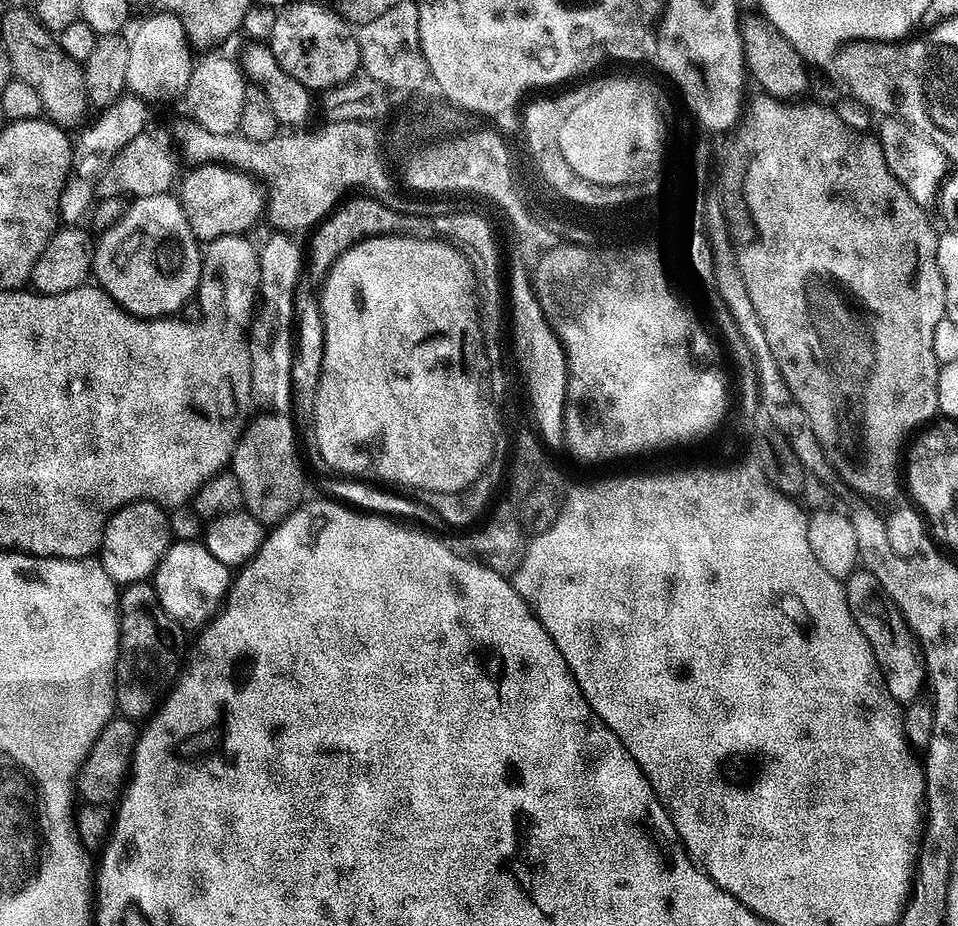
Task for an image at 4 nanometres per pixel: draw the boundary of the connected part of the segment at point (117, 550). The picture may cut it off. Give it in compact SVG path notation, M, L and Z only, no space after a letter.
M139 500L122 506L108 519L98 559L117 586L138 584L147 581L155 573L171 543L173 538L168 525L168 512L159 504Z

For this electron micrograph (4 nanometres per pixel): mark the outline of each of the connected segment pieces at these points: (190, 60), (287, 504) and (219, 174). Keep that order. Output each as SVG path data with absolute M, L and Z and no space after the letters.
M157 11L154 14L138 23L130 22L122 33L128 43L127 50L130 51L125 89L150 104L181 97L189 85L194 63L194 54L182 22L169 12Z
M264 414L245 427L232 451L230 471L242 486L243 507L265 526L275 526L285 520L302 503L300 495L304 492L304 472L300 460L292 456L291 419L280 414Z
M199 164L187 170L189 172L185 176L183 173L178 184L178 199L197 241L207 242L219 236L238 236L247 233L247 228L255 226L256 218L259 214L261 217L265 209L266 198L247 175L221 164Z

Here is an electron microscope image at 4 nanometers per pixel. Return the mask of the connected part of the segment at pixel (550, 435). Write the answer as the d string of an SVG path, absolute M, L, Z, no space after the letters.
M517 274L509 275L506 280L508 283L508 296L510 298L510 308L508 314L516 324L516 342L522 338L521 348L524 350L524 362L526 362L526 374L528 374L528 384L532 386L532 400L533 406L529 407L530 415L533 416L537 435L545 449L549 451L562 448L564 443L564 412L565 412L565 398L568 393L568 374L567 364L565 362L565 354L558 342L556 336L552 332L552 328L545 320L545 315L542 314L541 307L538 305L536 293L532 289L531 275L530 274Z

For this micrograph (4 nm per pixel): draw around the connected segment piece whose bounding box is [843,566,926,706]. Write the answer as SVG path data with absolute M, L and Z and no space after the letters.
M863 566L857 567L855 572L848 575L843 586L850 614L854 614L858 630L866 634L866 642L870 642L870 650L874 650L874 658L880 663L884 685L897 704L906 706L926 688L924 653L920 651L919 640L912 633L911 626L905 622L898 606L894 606L892 599L882 590L878 578L874 578L874 574L870 574Z

